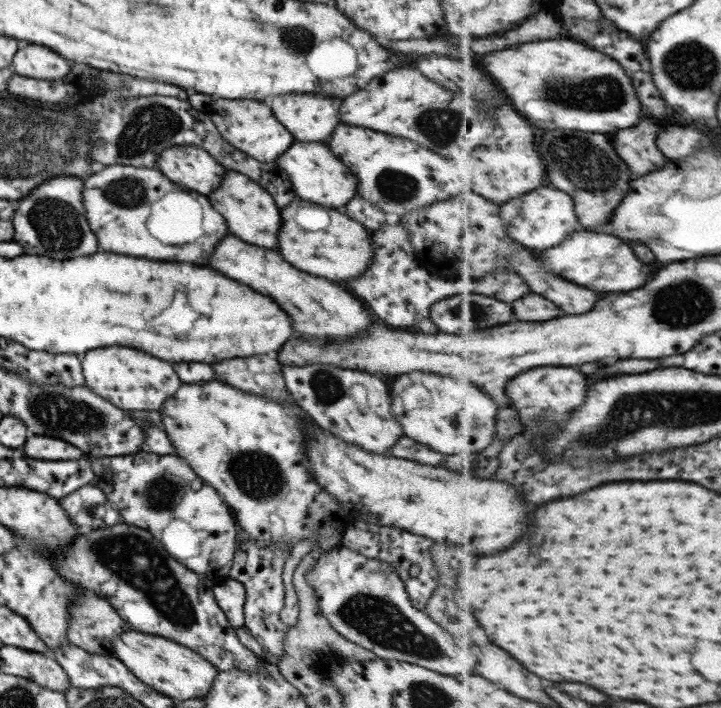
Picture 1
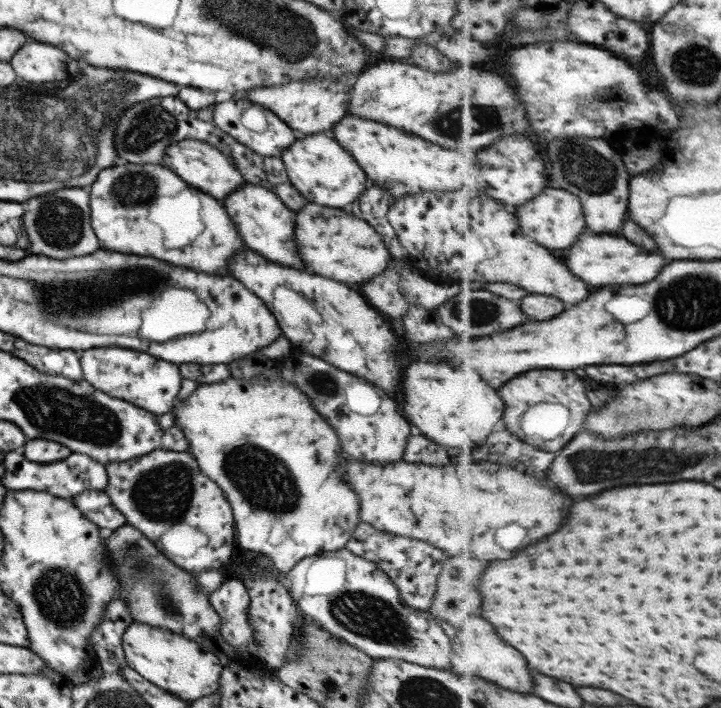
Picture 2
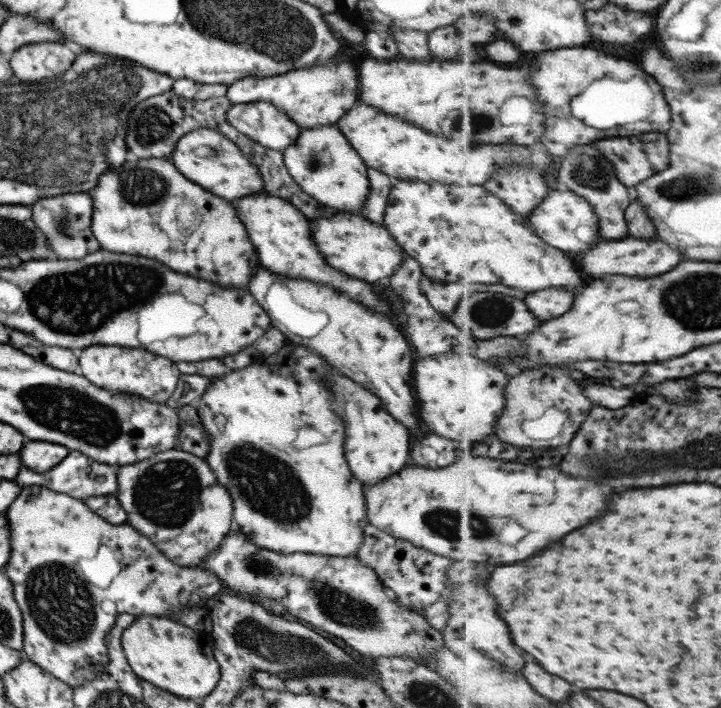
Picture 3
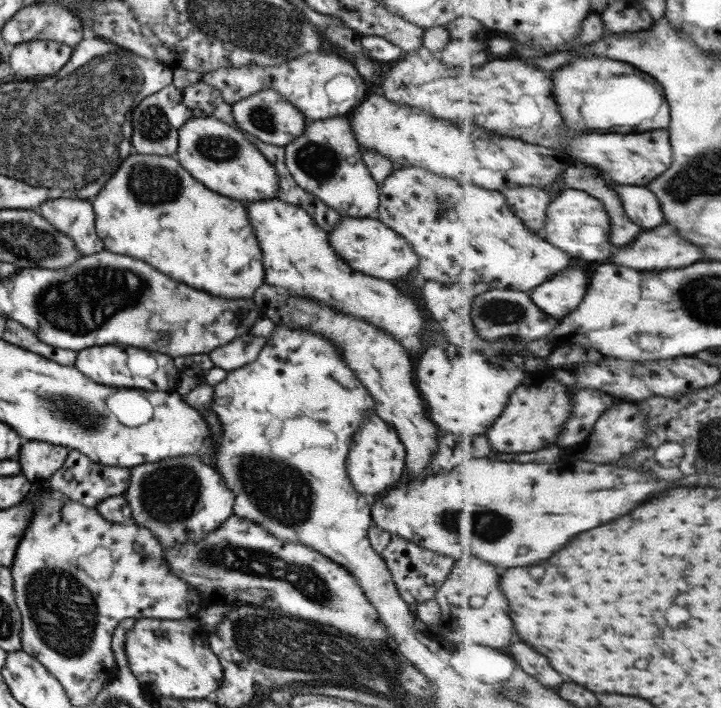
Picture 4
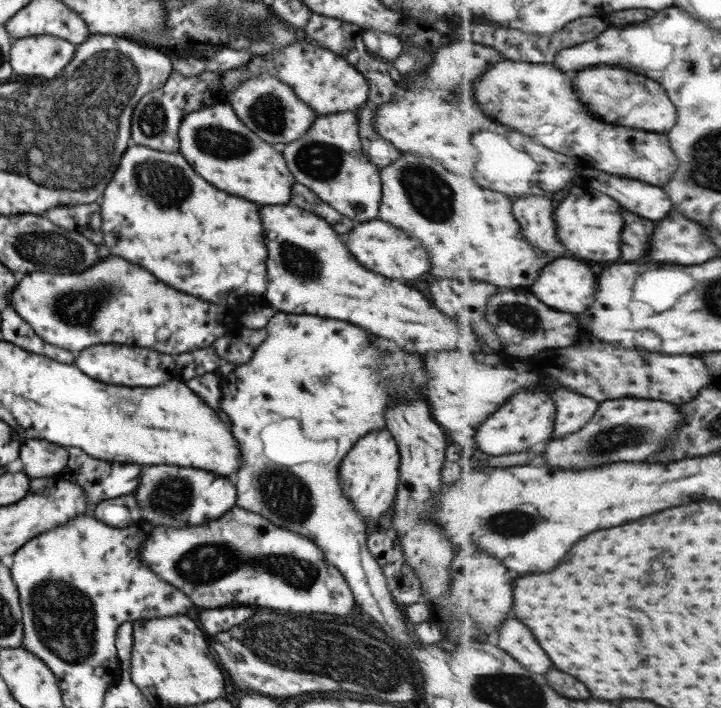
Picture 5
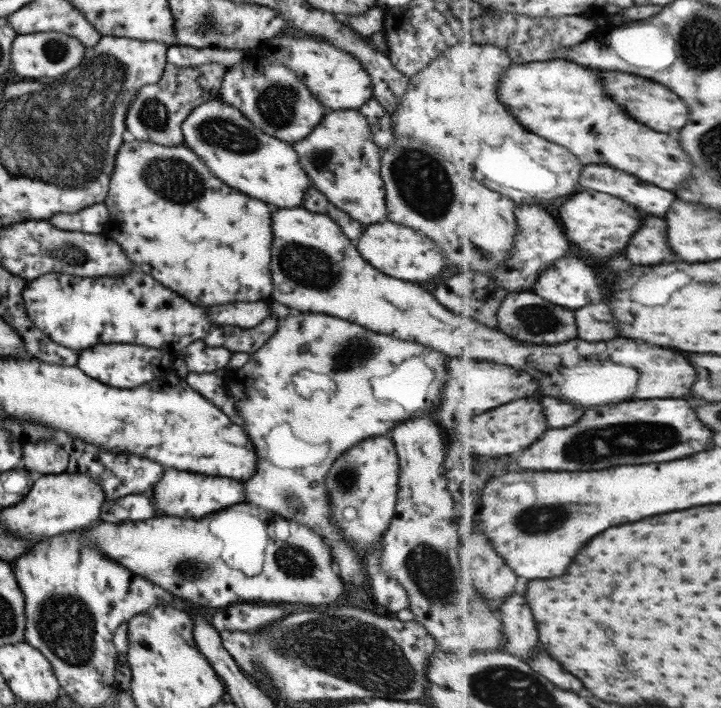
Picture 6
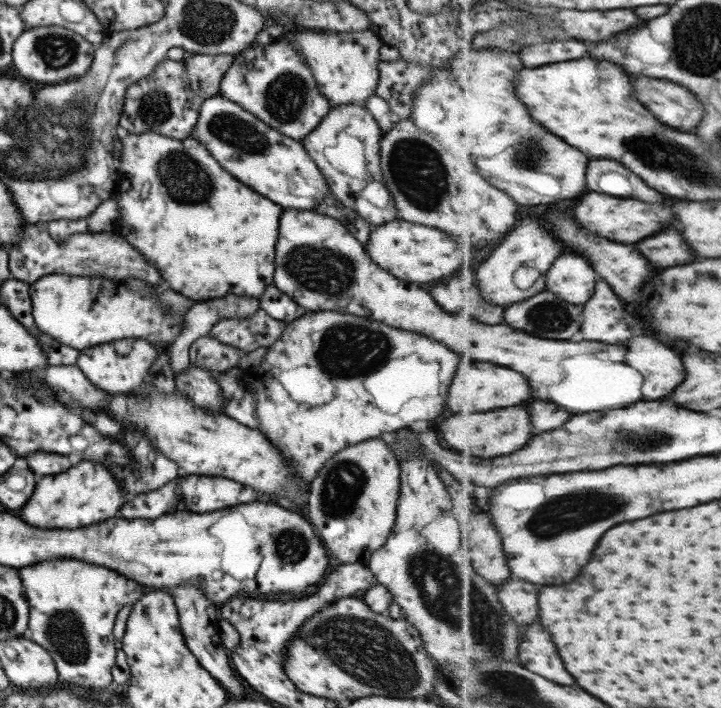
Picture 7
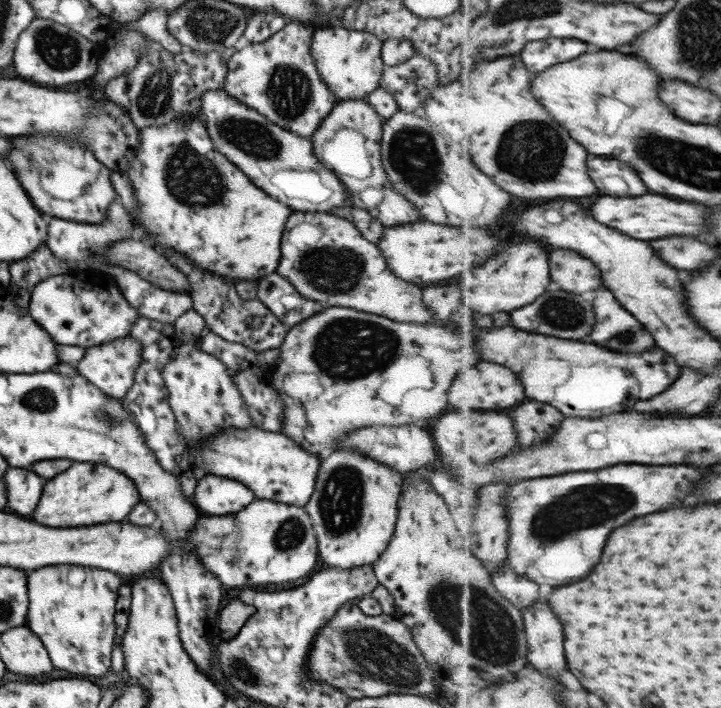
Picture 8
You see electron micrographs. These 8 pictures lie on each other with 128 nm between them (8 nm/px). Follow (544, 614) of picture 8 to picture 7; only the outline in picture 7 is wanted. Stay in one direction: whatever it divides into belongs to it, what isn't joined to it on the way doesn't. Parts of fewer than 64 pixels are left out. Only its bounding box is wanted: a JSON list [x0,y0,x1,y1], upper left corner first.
[520,622,575,684]

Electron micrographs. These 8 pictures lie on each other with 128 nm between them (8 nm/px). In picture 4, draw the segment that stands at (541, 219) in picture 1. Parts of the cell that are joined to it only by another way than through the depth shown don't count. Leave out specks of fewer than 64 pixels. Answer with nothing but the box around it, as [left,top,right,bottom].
[545,188,619,260]

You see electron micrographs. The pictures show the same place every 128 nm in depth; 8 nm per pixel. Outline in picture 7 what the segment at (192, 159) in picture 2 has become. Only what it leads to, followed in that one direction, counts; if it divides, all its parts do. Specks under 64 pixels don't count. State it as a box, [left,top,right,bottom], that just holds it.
[190,94,331,211]

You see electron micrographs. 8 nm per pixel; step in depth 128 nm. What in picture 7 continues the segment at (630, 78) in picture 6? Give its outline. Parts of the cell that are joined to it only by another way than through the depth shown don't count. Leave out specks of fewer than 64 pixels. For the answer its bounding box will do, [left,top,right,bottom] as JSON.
[635,75,705,131]

